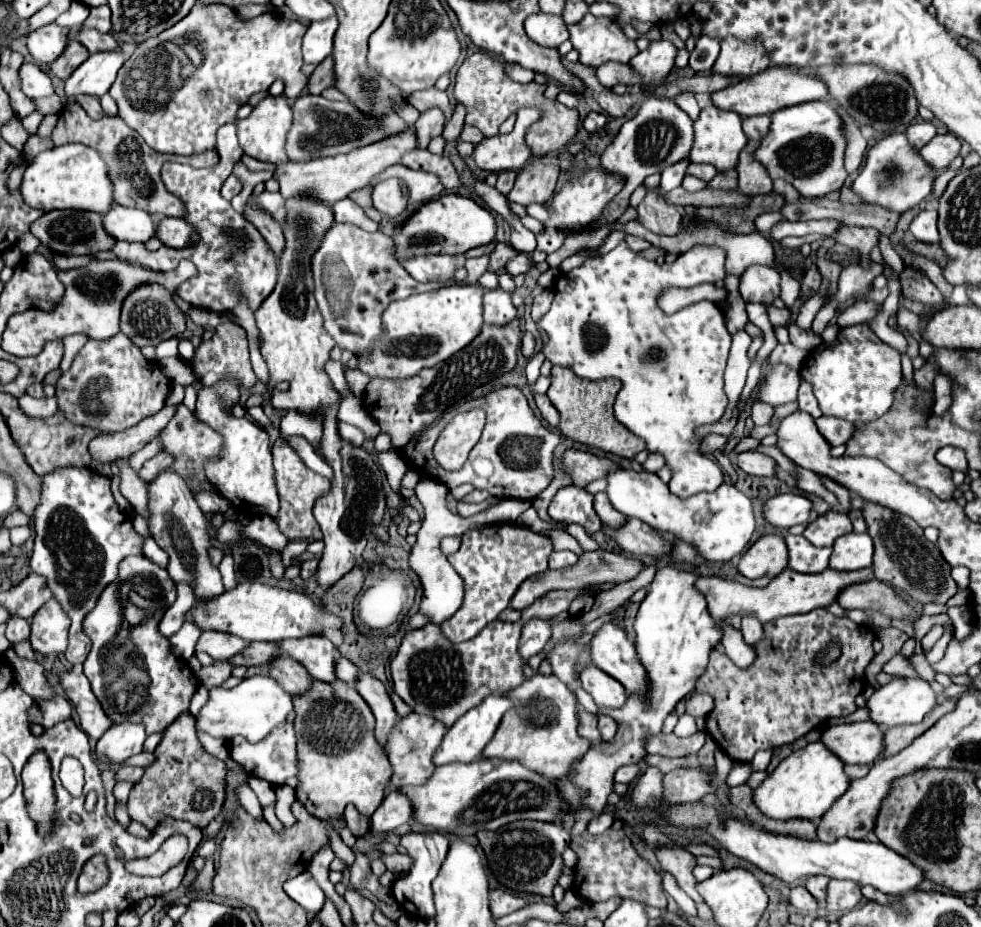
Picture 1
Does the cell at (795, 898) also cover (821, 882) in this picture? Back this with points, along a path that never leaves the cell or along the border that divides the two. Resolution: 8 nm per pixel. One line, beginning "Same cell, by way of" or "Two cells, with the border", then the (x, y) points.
Two cells, with the border (803, 883), (805, 888), (810, 892), (810, 895), (813, 895), (814, 899), (816, 899), (816, 901), (819, 903), (820, 910)

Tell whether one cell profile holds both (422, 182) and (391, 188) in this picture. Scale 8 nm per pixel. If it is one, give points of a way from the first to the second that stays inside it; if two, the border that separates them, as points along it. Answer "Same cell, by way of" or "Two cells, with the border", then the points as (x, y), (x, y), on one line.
Two cells, with the border (373, 188), (378, 183), (381, 183), (386, 179), (396, 178), (401, 179), (401, 182), (405, 184), (409, 193)

